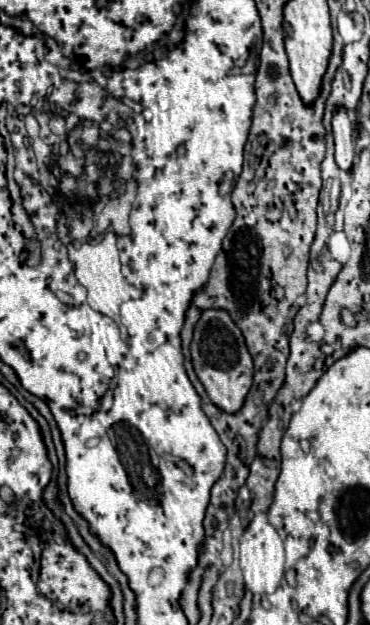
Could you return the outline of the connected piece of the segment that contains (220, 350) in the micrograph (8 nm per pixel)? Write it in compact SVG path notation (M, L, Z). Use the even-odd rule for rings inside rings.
M207 308L201 312L193 330L191 360L197 378L205 386L211 402L225 412L237 412L253 382L253 358L245 346L245 338L227 310Z

